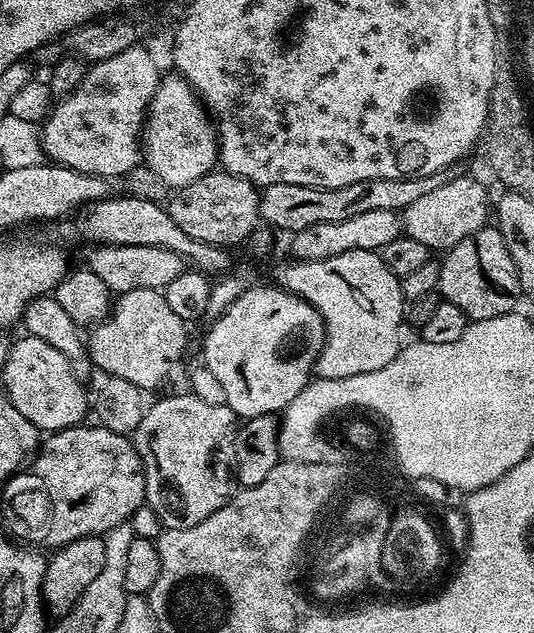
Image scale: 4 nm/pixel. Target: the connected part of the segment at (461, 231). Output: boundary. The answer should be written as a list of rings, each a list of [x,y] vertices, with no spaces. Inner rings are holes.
[[[459,174],[454,180],[444,182],[436,190],[424,194],[412,206],[402,209],[400,213],[400,228],[403,233],[416,242],[424,242],[431,250],[449,250],[454,248],[464,238],[476,234],[476,230],[487,227],[492,216],[492,196],[486,193],[486,188],[478,180],[466,174]]]

